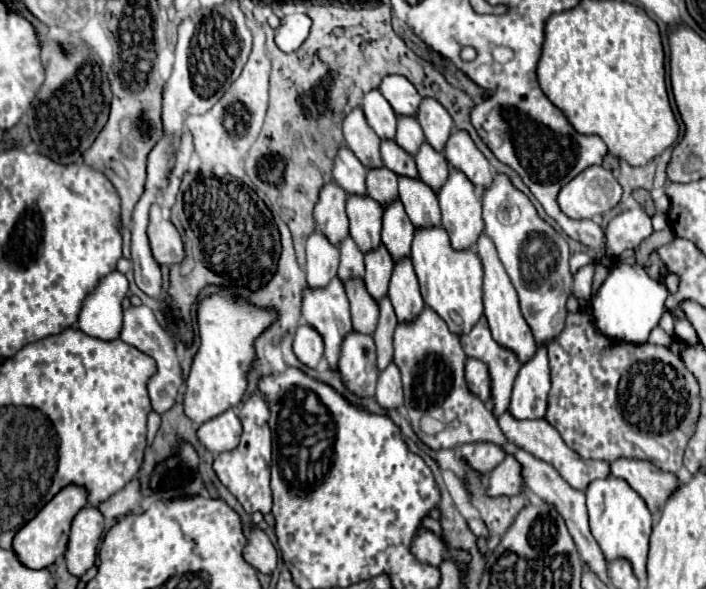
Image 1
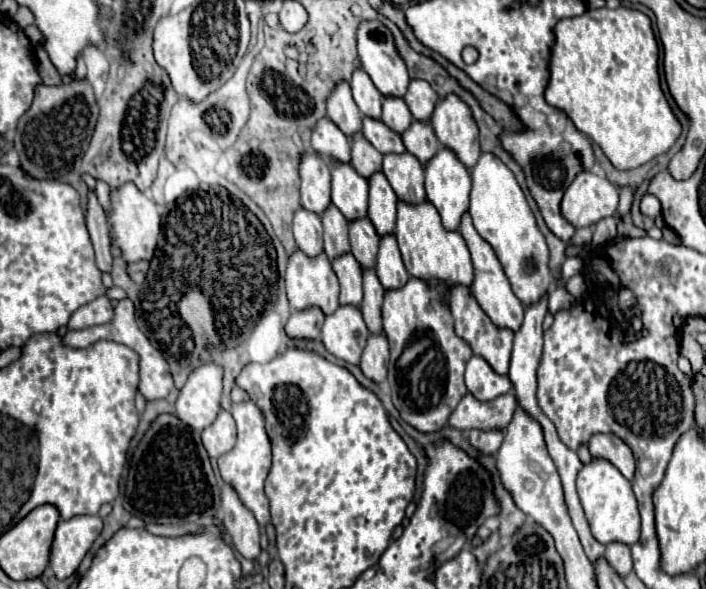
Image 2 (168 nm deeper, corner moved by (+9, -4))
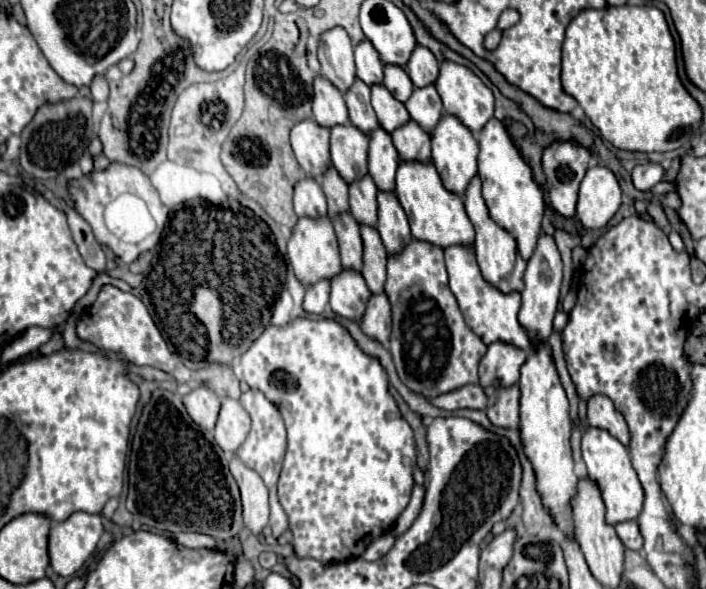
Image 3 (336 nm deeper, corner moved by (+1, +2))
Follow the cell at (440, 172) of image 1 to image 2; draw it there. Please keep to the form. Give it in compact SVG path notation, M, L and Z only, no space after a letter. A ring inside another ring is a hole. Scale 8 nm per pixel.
M412 119L410 127L402 133L402 141L406 149L420 159L422 165L426 165L428 159L432 159L432 155L436 155L436 151L440 149L440 141L434 135L430 121Z

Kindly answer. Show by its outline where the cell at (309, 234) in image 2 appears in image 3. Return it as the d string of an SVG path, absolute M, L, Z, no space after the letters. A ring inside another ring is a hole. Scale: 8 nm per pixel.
M304 177L294 187L294 211L298 217L324 217L326 197L318 181Z

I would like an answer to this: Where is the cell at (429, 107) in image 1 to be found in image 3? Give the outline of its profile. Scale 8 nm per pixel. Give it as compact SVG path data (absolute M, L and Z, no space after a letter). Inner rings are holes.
M420 45L414 49L406 69L408 69L408 77L412 79L412 83L416 87L434 85L436 83L436 73L440 73L436 57L426 47L420 47Z

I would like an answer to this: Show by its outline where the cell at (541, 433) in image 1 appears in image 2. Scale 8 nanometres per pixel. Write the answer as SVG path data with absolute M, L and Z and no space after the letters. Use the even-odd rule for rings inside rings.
M466 393L456 409L450 413L448 423L456 429L488 429L488 427L508 427L512 411L516 407L516 397L512 393L500 395L492 401L478 401L472 393Z

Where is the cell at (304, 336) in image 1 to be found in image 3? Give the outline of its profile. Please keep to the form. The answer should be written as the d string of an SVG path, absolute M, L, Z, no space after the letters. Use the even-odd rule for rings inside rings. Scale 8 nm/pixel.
M326 279L308 287L306 297L304 297L304 311L322 315L328 305L328 295L330 295L330 281L326 281Z

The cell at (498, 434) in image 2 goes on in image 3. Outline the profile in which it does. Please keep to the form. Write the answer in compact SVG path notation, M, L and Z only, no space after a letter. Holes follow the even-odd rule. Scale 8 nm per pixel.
M518 385L498 391L496 401L486 409L486 415L494 427L518 429Z

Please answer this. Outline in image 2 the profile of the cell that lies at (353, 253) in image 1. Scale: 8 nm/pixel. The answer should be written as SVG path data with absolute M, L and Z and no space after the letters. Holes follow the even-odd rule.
M330 203L328 209L322 213L322 225L324 225L324 251L328 259L334 259L336 255L344 255L344 251L350 251L348 221L334 203Z

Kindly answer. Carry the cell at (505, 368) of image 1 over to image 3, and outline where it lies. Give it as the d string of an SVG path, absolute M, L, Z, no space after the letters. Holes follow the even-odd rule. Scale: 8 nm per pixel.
M448 247L444 249L444 257L446 257L446 269L448 269L448 277L450 277L450 289L458 299L460 311L466 319L466 325L470 325L470 329L486 343L496 343L496 341L504 341L508 345L516 345L518 349L524 349L528 353L530 349L530 339L524 333L524 329L518 323L518 311L520 311L520 295L518 293L510 293L504 295L500 291L496 291L494 287L490 287L482 275L480 269L476 265L476 255L474 251L466 249L466 247Z

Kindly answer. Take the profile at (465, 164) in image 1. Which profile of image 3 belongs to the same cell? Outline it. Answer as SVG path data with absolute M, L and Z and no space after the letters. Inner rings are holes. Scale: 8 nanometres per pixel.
M444 61L440 65L440 77L436 79L436 89L440 93L440 99L444 103L444 111L456 119L460 119L462 125L466 125L470 131L480 131L494 115L494 95L492 91L466 67Z

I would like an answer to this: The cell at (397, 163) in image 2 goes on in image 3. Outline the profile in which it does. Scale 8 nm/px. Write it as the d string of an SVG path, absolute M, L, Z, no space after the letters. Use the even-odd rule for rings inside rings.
M408 121L404 127L392 133L400 161L428 161L430 163L430 137L414 123Z

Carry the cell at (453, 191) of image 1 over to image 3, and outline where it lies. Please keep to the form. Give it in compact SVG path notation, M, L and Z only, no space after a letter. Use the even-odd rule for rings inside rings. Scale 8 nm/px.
M444 115L442 121L432 131L432 161L442 179L442 185L456 195L464 195L466 187L470 185L472 177L478 173L476 169L478 159L478 143L468 127L464 127L456 117Z

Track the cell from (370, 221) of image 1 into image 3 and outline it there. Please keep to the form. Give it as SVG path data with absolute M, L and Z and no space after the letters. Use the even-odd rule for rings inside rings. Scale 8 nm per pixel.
M338 125L330 129L332 165L350 185L368 175L368 137L354 125Z

